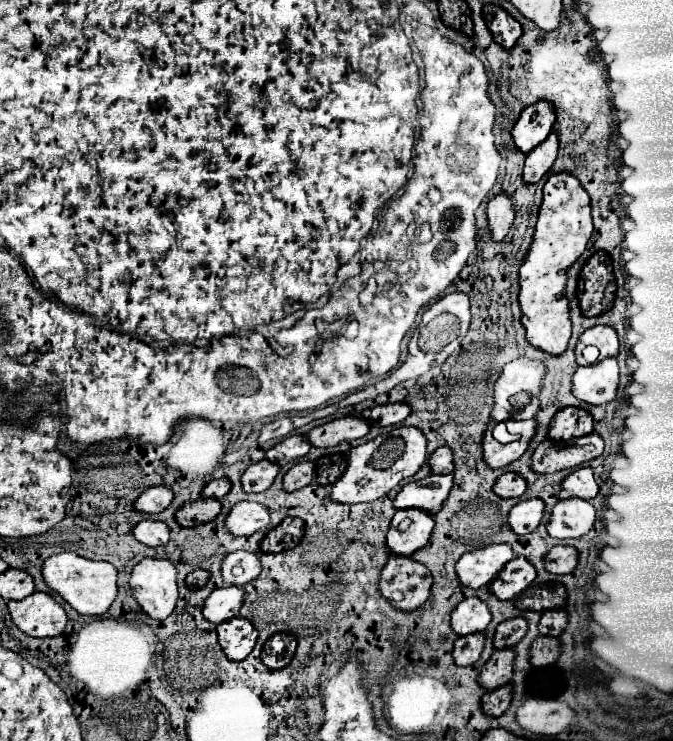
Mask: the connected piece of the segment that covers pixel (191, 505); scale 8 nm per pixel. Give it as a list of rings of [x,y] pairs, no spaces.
[[[201,498],[201,500],[195,500],[195,502],[187,502],[183,504],[177,512],[175,512],[175,520],[179,526],[185,526],[185,528],[193,528],[193,526],[199,526],[199,524],[205,524],[205,522],[211,522],[221,510],[221,502],[215,500],[215,498]]]

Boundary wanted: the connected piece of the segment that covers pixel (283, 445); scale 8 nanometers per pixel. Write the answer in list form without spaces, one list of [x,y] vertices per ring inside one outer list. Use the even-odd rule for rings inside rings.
[[[293,434],[293,436],[287,436],[283,438],[281,442],[277,442],[273,448],[269,448],[265,452],[265,458],[271,460],[271,462],[277,462],[279,466],[285,466],[289,464],[291,460],[297,460],[297,458],[303,458],[307,452],[309,452],[309,442],[305,440],[305,436],[299,436],[299,434]]]

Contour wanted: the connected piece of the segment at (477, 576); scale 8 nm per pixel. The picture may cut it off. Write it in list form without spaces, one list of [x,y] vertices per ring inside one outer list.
[[[509,544],[477,548],[463,554],[457,560],[455,572],[465,588],[481,588],[487,586],[511,558],[513,558],[513,548]]]

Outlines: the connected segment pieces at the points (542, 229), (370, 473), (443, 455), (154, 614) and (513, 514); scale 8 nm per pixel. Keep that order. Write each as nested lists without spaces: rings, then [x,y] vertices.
[[[569,172],[549,176],[543,186],[543,202],[539,206],[533,242],[519,266],[519,306],[523,312],[521,324],[525,326],[527,342],[551,356],[559,356],[567,350],[571,320],[565,298],[565,274],[567,268],[585,252],[591,232],[591,206],[581,182],[577,182]]]
[[[397,426],[389,428],[375,440],[369,440],[361,446],[355,446],[349,452],[347,468],[343,476],[331,486],[329,498],[339,504],[357,504],[357,502],[373,502],[393,490],[401,480],[411,478],[419,472],[419,468],[427,460],[427,440],[423,432],[413,426]]]
[[[445,446],[437,448],[427,460],[431,474],[451,474],[453,472],[453,452]]]
[[[145,558],[131,572],[131,594],[153,620],[165,620],[177,602],[177,570],[169,560]]]
[[[529,498],[529,500],[521,500],[519,504],[515,504],[507,518],[511,532],[515,532],[519,536],[533,532],[541,524],[543,508],[545,508],[545,504],[539,498]]]

